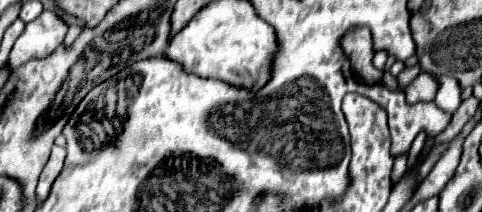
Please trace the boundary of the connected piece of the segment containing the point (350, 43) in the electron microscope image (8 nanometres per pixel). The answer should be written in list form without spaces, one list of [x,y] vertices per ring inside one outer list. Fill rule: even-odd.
[[[355,27],[353,31],[347,31],[341,37],[341,49],[345,57],[351,61],[351,69],[359,83],[373,85],[379,83],[383,77],[383,71],[377,71],[371,65],[373,51],[371,51],[371,31],[367,27]]]

